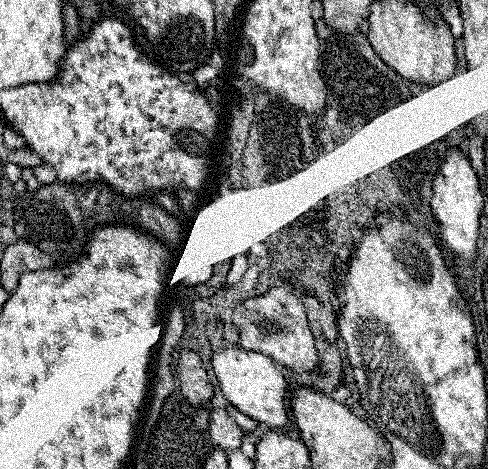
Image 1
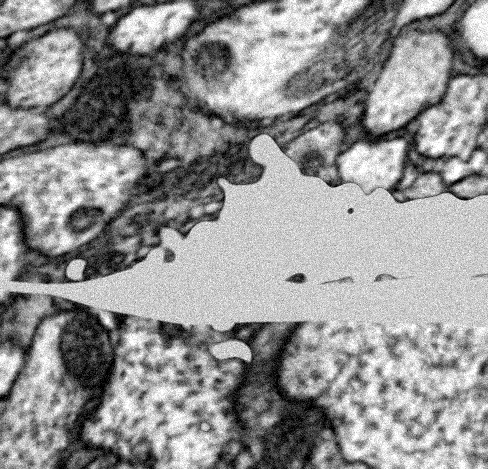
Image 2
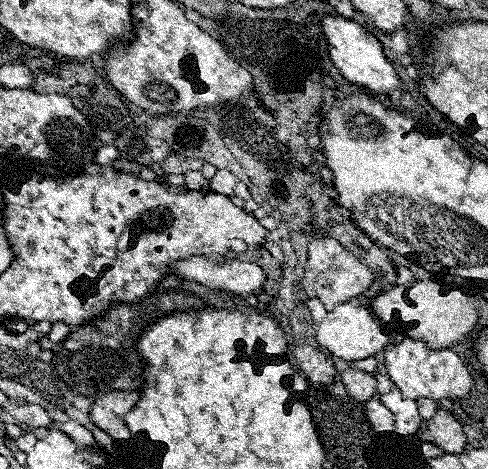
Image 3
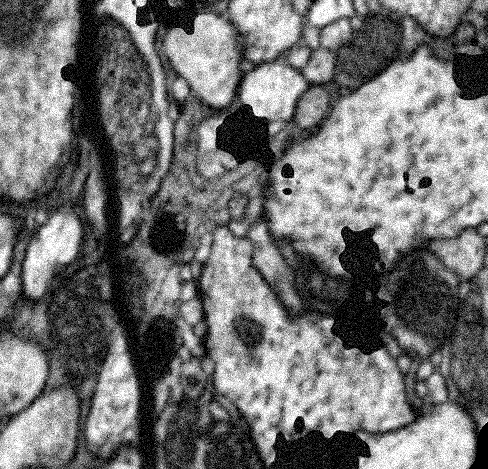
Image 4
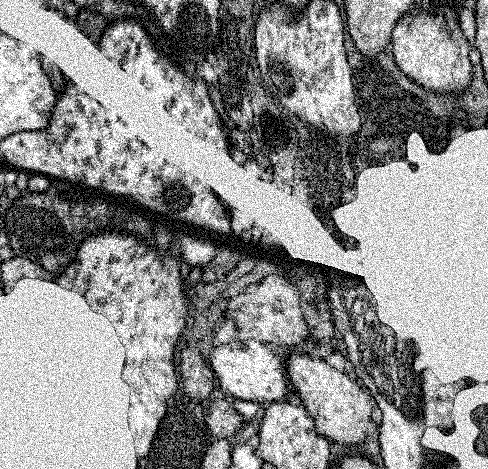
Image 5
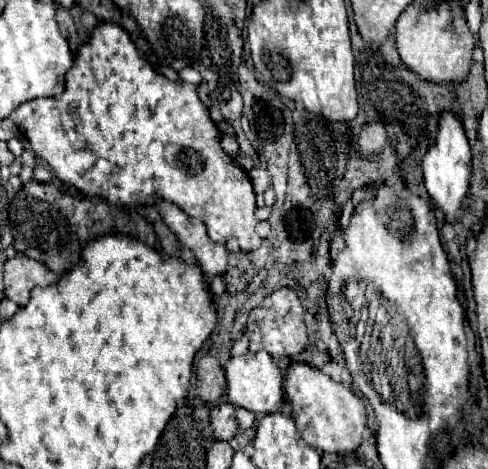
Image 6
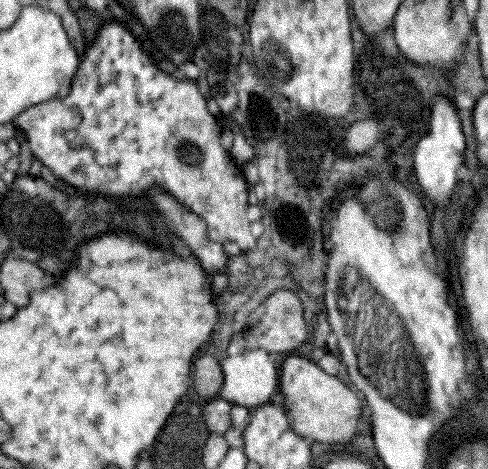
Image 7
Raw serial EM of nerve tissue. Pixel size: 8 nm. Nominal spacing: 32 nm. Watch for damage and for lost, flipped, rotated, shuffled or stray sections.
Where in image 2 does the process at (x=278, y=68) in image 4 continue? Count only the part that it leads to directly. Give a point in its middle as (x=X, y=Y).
(x=368, y=169)

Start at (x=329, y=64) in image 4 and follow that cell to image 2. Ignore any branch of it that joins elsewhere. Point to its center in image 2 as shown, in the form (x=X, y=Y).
(x=429, y=187)

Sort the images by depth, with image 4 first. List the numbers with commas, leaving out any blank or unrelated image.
4, 7, 6, 5, 3, 1, 2

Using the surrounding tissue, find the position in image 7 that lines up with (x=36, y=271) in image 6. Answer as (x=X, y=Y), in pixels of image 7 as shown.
(x=34, y=273)

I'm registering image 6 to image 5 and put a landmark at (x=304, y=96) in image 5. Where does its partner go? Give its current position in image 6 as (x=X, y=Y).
(x=303, y=85)

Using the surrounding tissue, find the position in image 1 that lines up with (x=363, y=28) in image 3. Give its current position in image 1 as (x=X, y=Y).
(x=478, y=180)

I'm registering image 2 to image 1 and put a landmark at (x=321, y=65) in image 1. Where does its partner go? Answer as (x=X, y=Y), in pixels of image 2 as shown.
(x=83, y=144)

